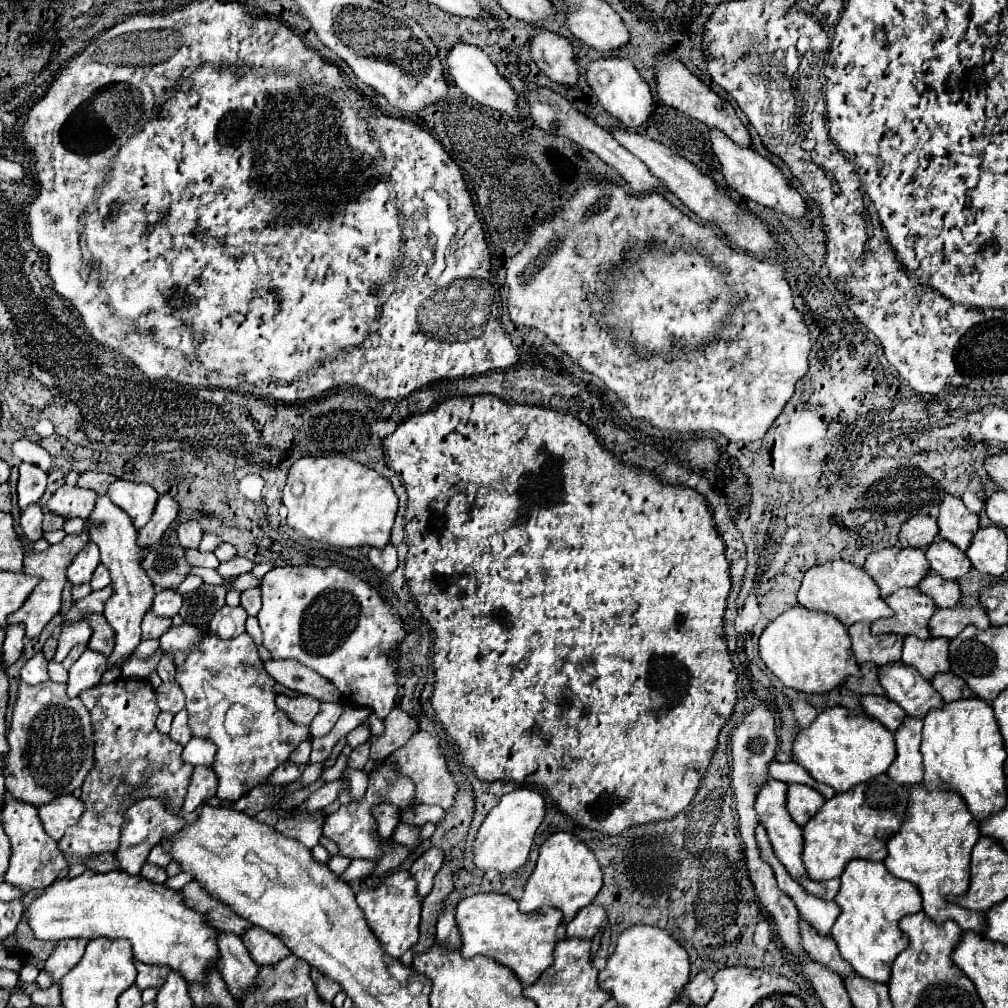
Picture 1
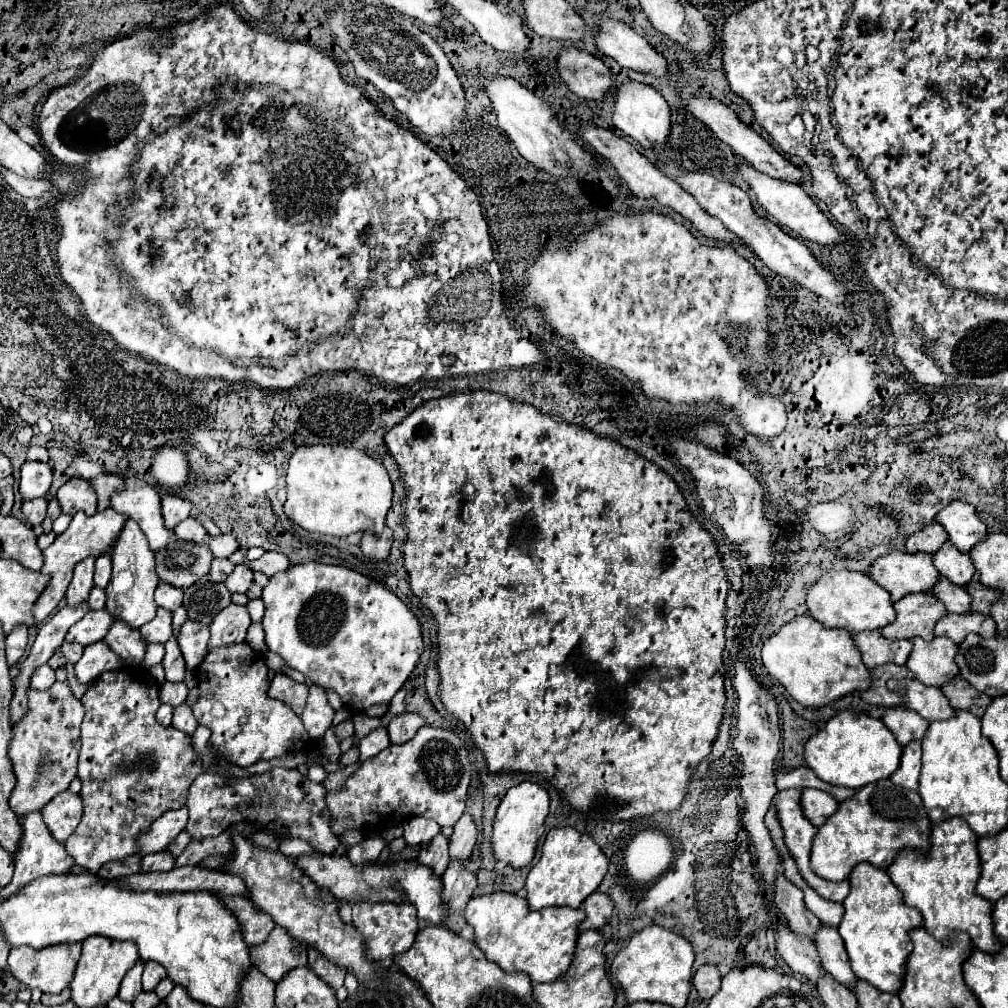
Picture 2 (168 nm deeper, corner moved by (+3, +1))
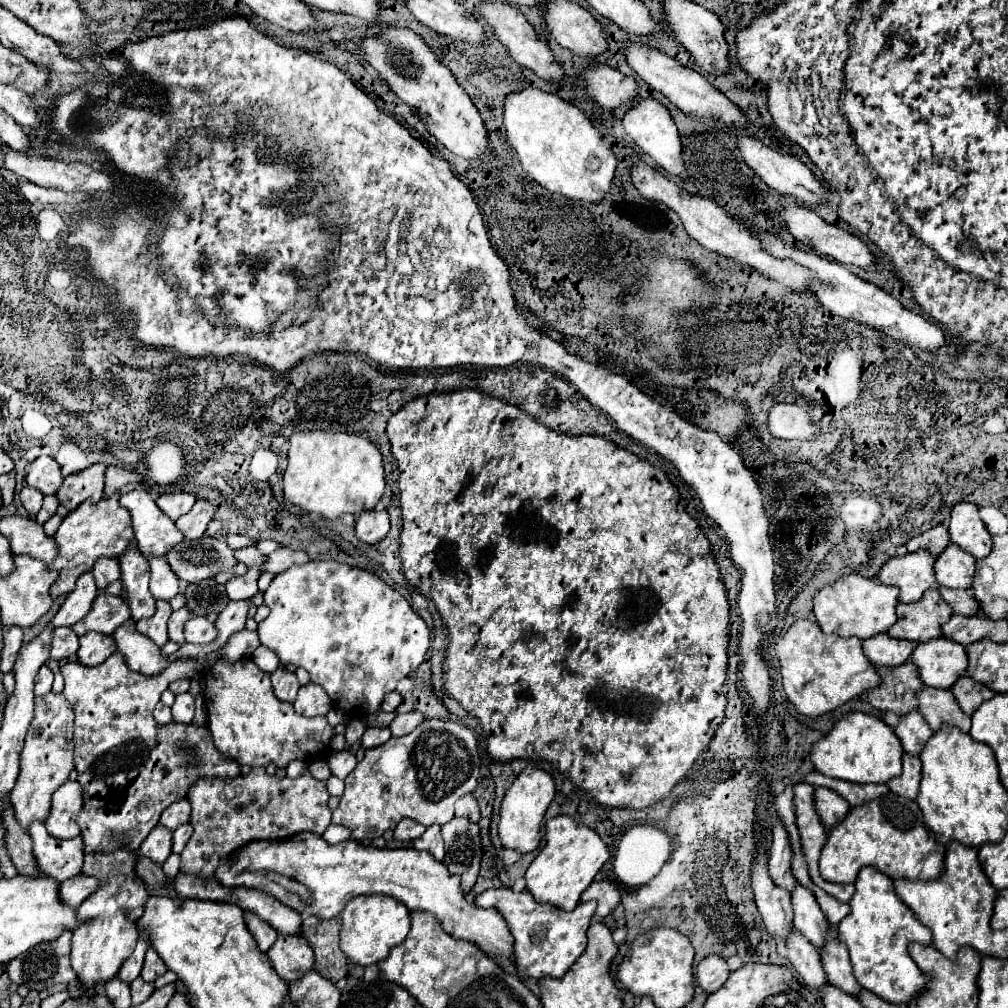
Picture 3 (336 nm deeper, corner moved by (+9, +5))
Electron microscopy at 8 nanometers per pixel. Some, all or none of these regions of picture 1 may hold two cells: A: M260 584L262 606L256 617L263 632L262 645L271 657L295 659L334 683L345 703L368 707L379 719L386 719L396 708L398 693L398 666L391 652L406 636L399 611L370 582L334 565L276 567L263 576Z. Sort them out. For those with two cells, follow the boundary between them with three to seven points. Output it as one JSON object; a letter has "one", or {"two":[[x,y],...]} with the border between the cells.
{"A":"one"}

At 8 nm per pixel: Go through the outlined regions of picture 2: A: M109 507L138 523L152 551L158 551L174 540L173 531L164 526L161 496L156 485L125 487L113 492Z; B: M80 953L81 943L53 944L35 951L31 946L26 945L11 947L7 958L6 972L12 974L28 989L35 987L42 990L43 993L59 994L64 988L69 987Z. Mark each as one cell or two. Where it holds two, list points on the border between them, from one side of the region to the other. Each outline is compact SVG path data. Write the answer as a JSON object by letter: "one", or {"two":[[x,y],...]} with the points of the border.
{"A":"one","B":"one"}

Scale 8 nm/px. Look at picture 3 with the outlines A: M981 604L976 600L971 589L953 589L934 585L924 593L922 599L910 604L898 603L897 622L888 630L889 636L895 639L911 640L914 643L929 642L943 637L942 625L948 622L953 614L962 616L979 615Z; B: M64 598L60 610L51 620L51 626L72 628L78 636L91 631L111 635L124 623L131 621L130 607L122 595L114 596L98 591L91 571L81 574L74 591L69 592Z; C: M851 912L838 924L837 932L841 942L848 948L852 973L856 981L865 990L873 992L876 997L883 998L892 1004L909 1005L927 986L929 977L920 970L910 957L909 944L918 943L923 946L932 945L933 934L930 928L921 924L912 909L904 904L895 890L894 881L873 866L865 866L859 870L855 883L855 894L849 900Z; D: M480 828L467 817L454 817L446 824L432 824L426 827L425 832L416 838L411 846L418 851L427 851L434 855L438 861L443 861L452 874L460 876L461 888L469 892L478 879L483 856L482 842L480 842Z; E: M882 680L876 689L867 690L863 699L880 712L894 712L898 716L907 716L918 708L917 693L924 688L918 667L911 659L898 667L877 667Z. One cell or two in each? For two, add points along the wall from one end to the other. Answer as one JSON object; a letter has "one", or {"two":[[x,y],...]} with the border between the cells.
{"A":{"two":[[938,586],[937,590],[953,613]]},"B":{"two":[[100,592],[94,598],[87,613],[71,627]]},"C":"one","D":{"two":[[441,825],[440,835],[444,845],[443,860]]},"E":"one"}

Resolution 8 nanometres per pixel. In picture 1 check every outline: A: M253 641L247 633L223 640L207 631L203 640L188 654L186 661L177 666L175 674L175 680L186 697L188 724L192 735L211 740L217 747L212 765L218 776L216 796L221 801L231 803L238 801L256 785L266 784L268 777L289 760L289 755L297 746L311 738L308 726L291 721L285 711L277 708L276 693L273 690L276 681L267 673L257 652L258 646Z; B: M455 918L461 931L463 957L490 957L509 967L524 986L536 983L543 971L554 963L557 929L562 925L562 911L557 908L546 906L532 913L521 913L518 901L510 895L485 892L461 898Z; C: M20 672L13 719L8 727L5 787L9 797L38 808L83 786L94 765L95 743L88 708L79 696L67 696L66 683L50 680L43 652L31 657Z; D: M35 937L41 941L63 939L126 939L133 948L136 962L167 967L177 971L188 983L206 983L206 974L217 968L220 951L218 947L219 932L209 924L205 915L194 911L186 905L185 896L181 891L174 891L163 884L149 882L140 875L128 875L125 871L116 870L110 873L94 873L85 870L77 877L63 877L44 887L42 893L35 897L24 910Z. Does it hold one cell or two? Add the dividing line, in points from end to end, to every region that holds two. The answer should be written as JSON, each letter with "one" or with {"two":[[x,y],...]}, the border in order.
{"A":"one","B":"one","C":{"two":[[50,680],[38,684],[20,682]]},"D":"one"}

